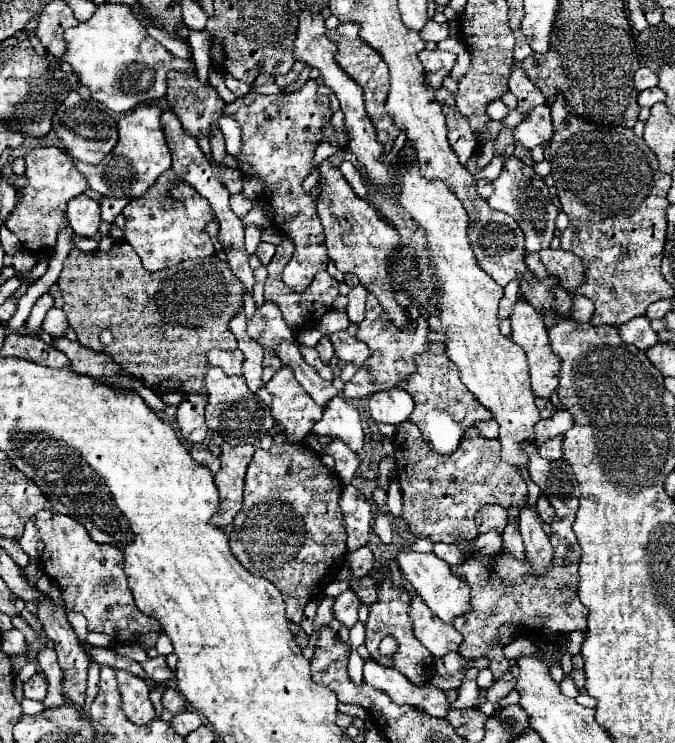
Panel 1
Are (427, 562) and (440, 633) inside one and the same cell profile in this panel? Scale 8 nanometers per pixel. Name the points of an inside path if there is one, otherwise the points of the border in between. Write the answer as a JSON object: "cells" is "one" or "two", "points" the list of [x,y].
{"cells":"two","points":[[412,591],[415,591],[422,598],[427,608],[430,608],[430,611],[440,621],[453,624]]}

